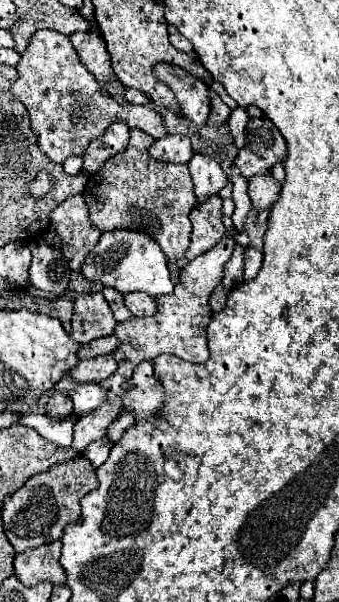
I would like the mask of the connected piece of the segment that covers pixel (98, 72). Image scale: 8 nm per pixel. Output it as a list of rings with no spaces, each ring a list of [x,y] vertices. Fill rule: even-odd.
[[[88,31],[88,33],[76,33],[70,35],[70,41],[74,45],[74,49],[80,55],[80,63],[96,77],[100,89],[112,97],[108,93],[108,85],[116,83],[118,77],[112,71],[112,63],[110,63],[110,55],[106,51],[106,43],[102,41],[102,37],[96,31]]]

